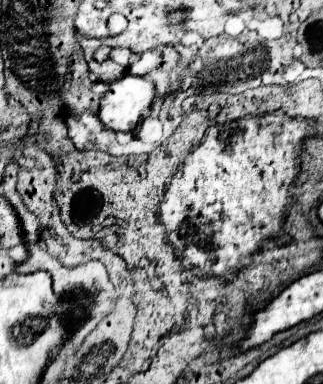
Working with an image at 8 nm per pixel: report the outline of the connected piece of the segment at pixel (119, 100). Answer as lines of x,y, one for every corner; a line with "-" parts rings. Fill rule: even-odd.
126,75
114,81
100,101
100,119
112,131
134,131
158,99
152,81
136,75

